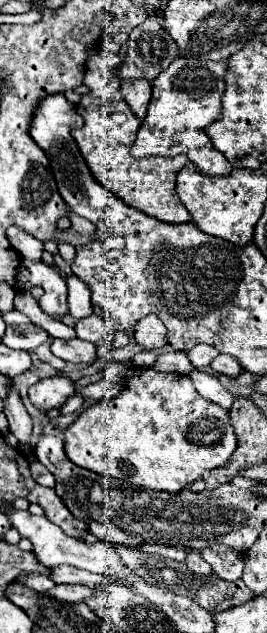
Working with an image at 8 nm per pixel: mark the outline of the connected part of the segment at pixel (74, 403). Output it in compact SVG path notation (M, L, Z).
M74 394L70 397L65 404L61 407L60 412L62 415L67 415L79 410L84 403L84 399L78 394Z

